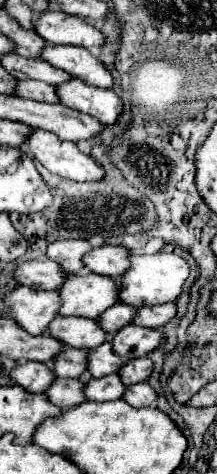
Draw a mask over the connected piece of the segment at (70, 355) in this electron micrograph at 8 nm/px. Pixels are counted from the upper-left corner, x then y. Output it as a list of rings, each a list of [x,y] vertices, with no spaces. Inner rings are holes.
[[[66,347],[54,359],[56,377],[82,377],[88,371],[88,351],[76,351],[76,347]]]

